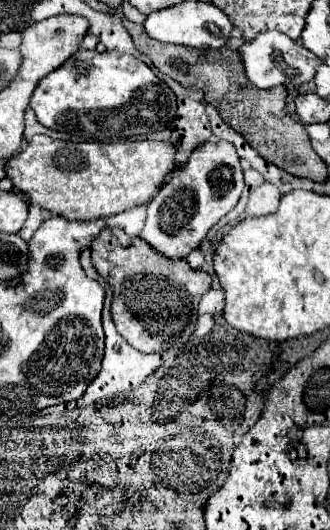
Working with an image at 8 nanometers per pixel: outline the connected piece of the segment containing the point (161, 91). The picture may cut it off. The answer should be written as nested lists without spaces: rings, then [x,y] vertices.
[[[80,50],[66,64],[46,74],[38,82],[30,100],[30,108],[36,112],[40,124],[56,132],[66,132],[74,136],[76,142],[98,140],[98,138],[110,140],[110,138],[128,138],[164,130],[176,116],[176,96],[142,60],[130,54],[114,54],[114,52],[98,54],[96,50]]]

